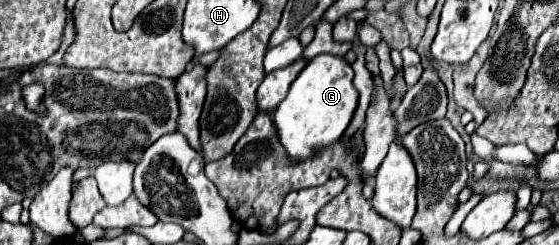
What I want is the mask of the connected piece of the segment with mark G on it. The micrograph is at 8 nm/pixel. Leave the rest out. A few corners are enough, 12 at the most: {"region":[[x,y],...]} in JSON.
{"region":[[321,55],[273,113],[293,163],[335,145],[357,109],[353,69]]}

